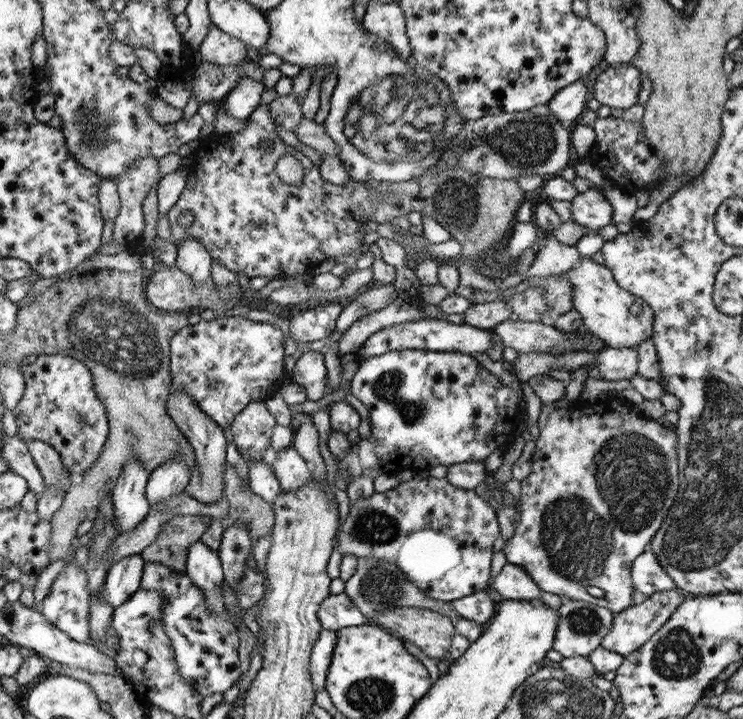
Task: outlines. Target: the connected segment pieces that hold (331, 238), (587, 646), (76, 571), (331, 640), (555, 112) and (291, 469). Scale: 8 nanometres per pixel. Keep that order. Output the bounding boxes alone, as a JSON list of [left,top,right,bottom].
[[168,104,378,279],[551,597,613,657],[39,556,89,645],[308,629,337,695],[547,80,586,126],[271,446,312,491]]

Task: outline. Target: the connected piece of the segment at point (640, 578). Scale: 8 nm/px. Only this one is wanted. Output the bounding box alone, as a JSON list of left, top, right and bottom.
[629,550,677,597]

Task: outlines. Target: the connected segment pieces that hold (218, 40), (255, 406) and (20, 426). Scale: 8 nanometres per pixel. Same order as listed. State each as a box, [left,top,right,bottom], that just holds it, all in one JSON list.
[[198,24,247,66],[230,401,275,464],[11,353,107,479]]

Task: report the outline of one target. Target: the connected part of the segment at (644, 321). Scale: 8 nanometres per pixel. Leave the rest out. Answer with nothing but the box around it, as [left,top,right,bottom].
[560,257,653,348]

